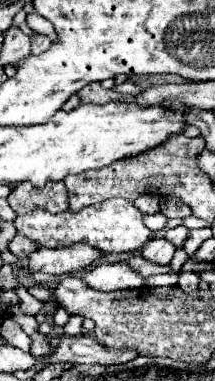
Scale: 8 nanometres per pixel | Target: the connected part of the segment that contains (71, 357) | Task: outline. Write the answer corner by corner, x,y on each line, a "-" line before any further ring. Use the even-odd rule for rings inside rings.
77,335
77,337
63,337
59,349
49,355
49,363
99,363
99,365
119,365
133,361
137,357
137,351
125,349
125,351
113,351
111,347
101,347
93,337
89,335

